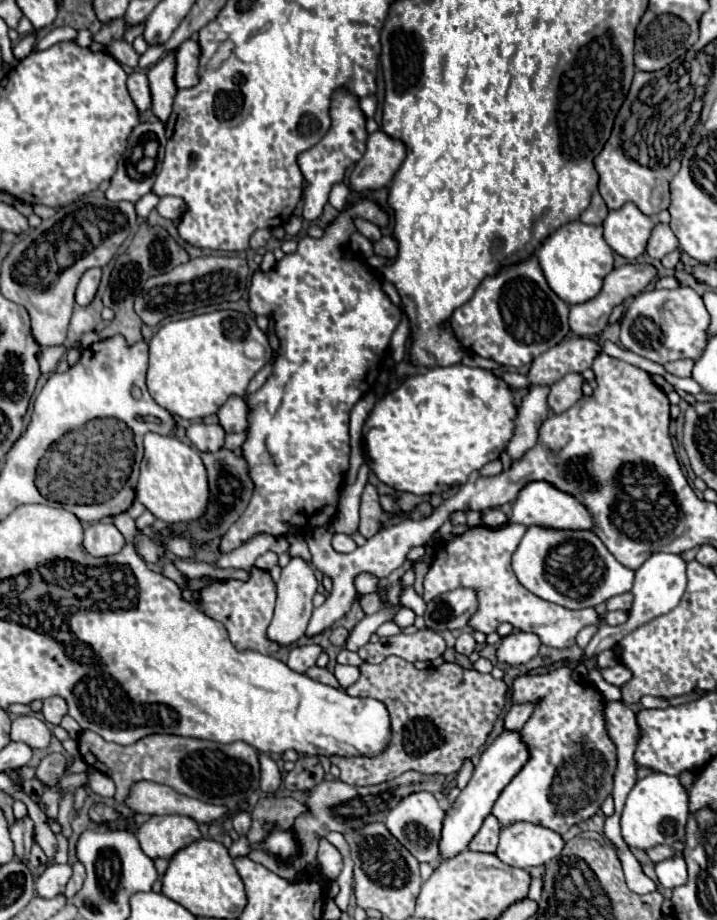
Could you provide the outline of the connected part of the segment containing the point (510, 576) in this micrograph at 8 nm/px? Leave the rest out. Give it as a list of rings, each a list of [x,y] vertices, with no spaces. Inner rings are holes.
[[[505,525],[501,529],[475,527],[465,531],[451,543],[441,545],[437,551],[429,573],[425,577],[425,593],[423,599],[431,601],[441,593],[447,593],[457,587],[473,587],[479,597],[479,611],[469,619],[469,625],[481,633],[493,633],[499,623],[511,623],[515,629],[531,631],[539,635],[541,643],[553,649],[569,649],[575,645],[577,633],[587,625],[601,625],[595,609],[579,609],[571,611],[561,605],[543,601],[535,597],[531,591],[523,589],[519,581],[515,581],[515,573],[511,569],[511,553],[519,547],[525,525]]]

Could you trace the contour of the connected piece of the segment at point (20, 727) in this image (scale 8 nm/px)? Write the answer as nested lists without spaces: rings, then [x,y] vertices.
[[[23,715],[17,717],[11,725],[11,741],[21,741],[31,745],[31,749],[45,749],[51,741],[51,731],[35,715]]]

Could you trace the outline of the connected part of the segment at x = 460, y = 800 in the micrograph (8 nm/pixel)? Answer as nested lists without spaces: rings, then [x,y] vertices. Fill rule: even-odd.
[[[503,731],[481,755],[477,767],[473,769],[473,777],[467,783],[467,787],[459,793],[459,797],[455,799],[453,807],[447,811],[445,821],[443,821],[443,833],[441,833],[441,857],[449,859],[455,857],[457,853],[461,853],[463,849],[467,849],[469,841],[475,837],[475,833],[479,831],[479,827],[483,825],[485,817],[491,813],[499,793],[511,783],[511,779],[515,777],[515,773],[519,773],[519,769],[523,769],[523,765],[527,763],[529,757],[529,749],[527,743],[521,737],[521,731]]]

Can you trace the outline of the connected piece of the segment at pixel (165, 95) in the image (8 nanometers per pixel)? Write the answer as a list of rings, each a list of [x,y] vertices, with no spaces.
[[[169,53],[163,61],[147,69],[147,79],[149,79],[149,89],[151,89],[151,111],[161,123],[165,123],[167,117],[171,115],[173,97],[177,93],[173,75],[175,75],[173,53]]]

